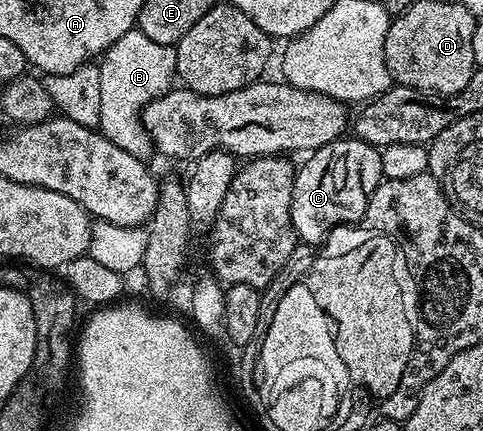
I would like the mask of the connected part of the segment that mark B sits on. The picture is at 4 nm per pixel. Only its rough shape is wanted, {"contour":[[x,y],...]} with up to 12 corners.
{"contour":[[133,29],[98,66],[98,131],[147,160],[140,114],[177,78],[175,46]]}

